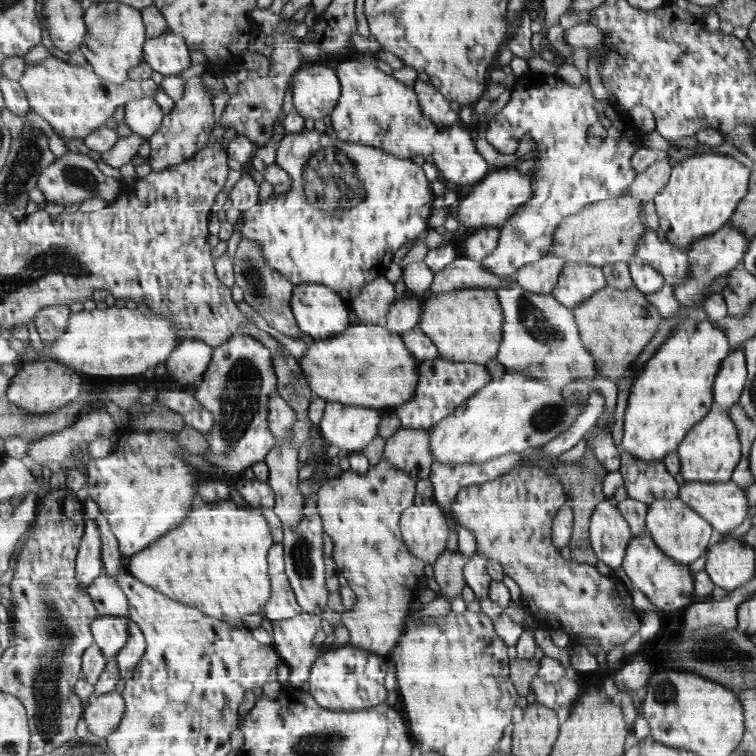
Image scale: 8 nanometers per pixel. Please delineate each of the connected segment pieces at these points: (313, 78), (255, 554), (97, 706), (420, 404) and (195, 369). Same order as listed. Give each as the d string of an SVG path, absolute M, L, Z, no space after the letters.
M317 62L304 65L293 76L291 85L294 107L305 119L331 117L342 96L336 70Z
M221 500L215 501L213 504L201 504L197 508L192 508L188 516L181 522L178 528L162 536L156 543L151 544L145 551L141 551L137 555L130 558L128 571L132 576L135 576L141 583L147 584L157 591L164 593L166 596L173 597L173 600L181 600L185 604L191 604L192 607L200 608L207 616L212 616L218 619L223 616L234 618L241 618L242 616L249 616L249 614L262 614L264 606L272 598L272 580L269 575L268 555L273 545L273 526L269 524L269 520L265 520L262 516L261 510L257 508L241 508L241 504Z
M111 691L101 696L91 696L84 712L89 731L92 735L108 738L120 726L127 707L122 692Z
M443 358L437 360L419 361L419 384L413 400L401 404L394 411L402 422L403 429L430 429L439 421L455 412L469 398L473 398L481 388L485 388L493 379L487 365L474 362L449 361Z
M184 339L165 363L170 379L177 380L183 386L194 383L200 384L212 363L214 349L212 345L201 339Z

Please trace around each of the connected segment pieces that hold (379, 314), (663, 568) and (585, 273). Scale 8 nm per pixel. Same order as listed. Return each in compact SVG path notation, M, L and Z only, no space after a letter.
M379 277L362 287L349 304L362 323L385 325L391 305L397 300L395 283Z
M646 532L632 539L622 568L634 587L641 590L641 593L660 610L662 615L668 610L677 610L691 602L694 583L689 568L686 564L668 558L657 548L656 542Z
M568 261L552 295L567 308L575 310L579 304L607 286L608 278L605 276L603 267Z

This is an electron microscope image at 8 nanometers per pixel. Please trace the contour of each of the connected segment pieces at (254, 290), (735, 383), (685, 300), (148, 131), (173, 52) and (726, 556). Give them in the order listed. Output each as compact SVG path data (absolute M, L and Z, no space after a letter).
M240 238L233 262L235 263L236 285L243 290L243 300L275 330L293 339L303 338L305 332L299 327L291 308L291 298L295 290L293 282L285 278L277 268L267 264L261 248L249 238Z
M742 348L729 351L720 370L717 371L716 383L713 387L714 402L723 411L738 402L746 380L746 366Z
M723 225L719 230L697 238L687 250L683 251L687 253L687 261L689 261L689 278L681 284L679 282L672 284L672 292L675 299L679 301L679 306L700 304L707 286L712 283L715 276L721 276L740 266L747 247L748 242L743 231L731 225Z
M154 97L131 100L125 106L124 121L132 132L148 140L160 131L166 113Z
M171 30L163 36L148 38L144 47L144 61L153 71L165 77L177 77L193 64L186 39Z
M715 536L709 544L703 571L714 586L729 593L754 579L754 550L740 538L723 536Z

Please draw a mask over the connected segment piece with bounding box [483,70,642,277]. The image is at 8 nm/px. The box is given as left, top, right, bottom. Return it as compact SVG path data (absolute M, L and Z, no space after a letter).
M529 70L515 81L511 91L509 102L487 122L486 139L501 154L515 154L521 138L531 136L537 142L539 161L534 168L536 194L500 227L499 246L483 261L483 265L499 277L514 277L521 267L549 255L553 250L557 228L568 216L579 214L589 205L621 196L628 191L638 176L638 171L633 167L633 158L642 143L641 130L629 119L628 110L621 108L616 101L610 100L611 104L599 102L589 80L571 86L554 73Z

